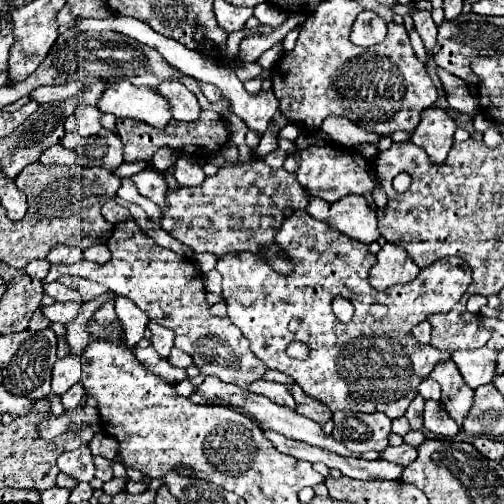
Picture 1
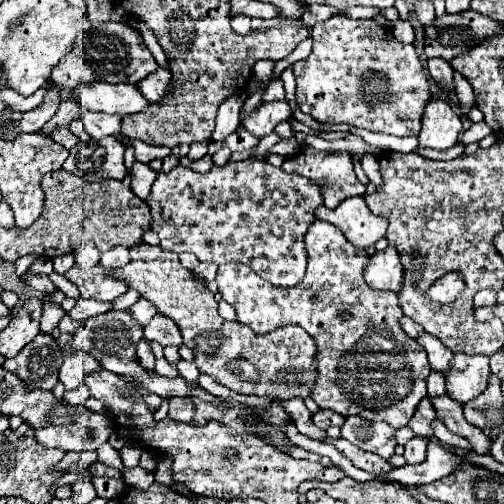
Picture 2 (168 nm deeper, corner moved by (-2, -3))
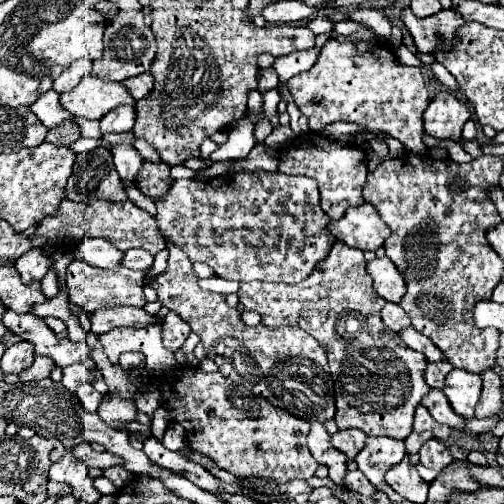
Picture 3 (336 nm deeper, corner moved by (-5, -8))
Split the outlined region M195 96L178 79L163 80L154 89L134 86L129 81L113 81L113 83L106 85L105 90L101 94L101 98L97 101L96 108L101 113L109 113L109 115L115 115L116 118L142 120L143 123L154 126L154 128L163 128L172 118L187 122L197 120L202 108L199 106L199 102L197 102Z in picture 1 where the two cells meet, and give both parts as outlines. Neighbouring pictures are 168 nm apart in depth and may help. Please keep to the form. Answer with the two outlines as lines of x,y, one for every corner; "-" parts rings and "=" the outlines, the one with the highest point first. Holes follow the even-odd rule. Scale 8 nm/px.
178,79
163,80
154,90
169,103
173,119
193,122
199,117
202,108
196,95
=
129,81
108,83
96,108
116,118
142,120
154,128
163,128
172,119
165,98
152,88
134,86

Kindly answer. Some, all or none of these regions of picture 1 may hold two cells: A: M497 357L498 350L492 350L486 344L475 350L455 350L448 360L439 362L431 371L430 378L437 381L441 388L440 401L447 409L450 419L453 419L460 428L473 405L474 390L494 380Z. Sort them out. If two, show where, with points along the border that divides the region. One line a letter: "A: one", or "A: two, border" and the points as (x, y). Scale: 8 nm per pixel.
A: two, border (450, 356), (462, 379), (473, 390)

